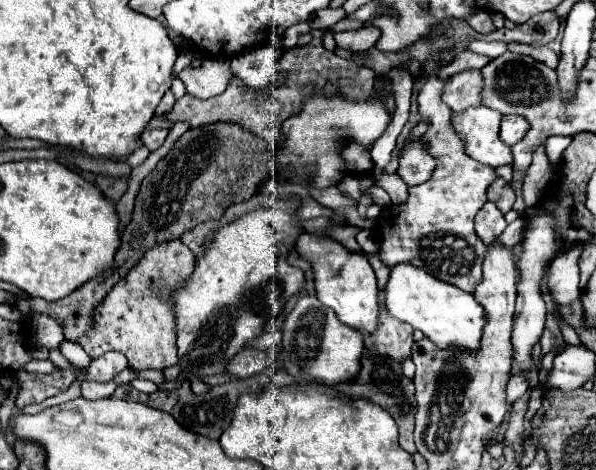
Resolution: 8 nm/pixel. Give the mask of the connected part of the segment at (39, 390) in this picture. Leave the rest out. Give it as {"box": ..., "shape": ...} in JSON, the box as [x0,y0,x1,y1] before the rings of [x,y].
{"box":[16,366,82,408],"shape":[[[70,366],[66,370],[54,370],[52,374],[28,374],[18,370],[18,382],[20,392],[16,396],[16,406],[24,408],[28,404],[38,404],[46,400],[48,396],[56,396],[58,392],[68,390],[68,386],[76,380],[76,376],[82,372],[78,366]]]}

